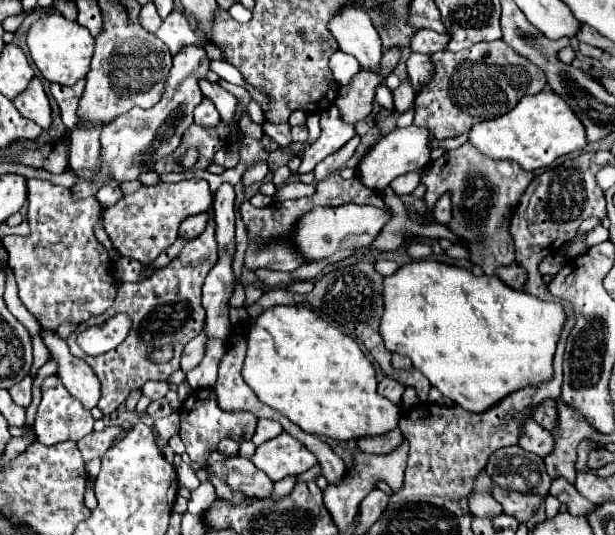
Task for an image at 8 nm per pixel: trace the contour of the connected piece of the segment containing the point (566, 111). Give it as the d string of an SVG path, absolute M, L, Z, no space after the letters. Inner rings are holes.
M543 90L535 96L523 96L521 102L505 116L475 124L471 128L469 142L489 158L515 160L525 170L539 170L549 166L559 156L583 150L587 136L585 126L563 102L563 98L553 90Z

